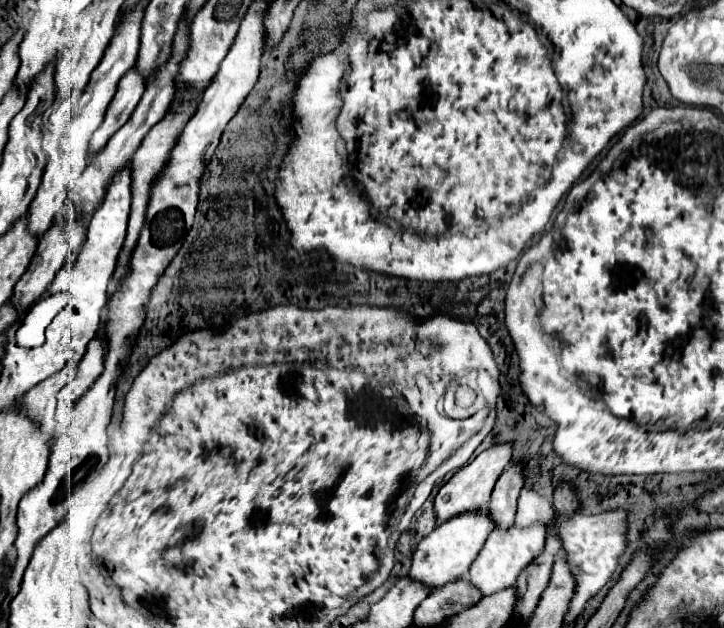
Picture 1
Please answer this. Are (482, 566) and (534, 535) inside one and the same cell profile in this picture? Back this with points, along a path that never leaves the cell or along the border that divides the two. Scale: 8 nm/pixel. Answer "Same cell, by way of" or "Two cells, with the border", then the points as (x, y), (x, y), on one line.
Same cell, by way of (484, 562)

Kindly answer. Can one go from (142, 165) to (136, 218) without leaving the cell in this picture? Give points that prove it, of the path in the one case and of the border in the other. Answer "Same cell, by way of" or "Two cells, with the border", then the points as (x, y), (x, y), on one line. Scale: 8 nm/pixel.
Same cell, by way of (137, 192)

